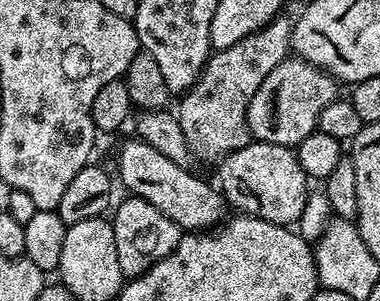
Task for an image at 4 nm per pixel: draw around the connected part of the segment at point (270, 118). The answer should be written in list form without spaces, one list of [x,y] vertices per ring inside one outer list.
[[[285,59],[278,63],[278,67],[274,67],[274,71],[270,71],[270,75],[266,75],[266,79],[262,79],[262,87],[254,91],[254,99],[250,99],[248,108],[248,129],[257,141],[289,147],[300,145],[302,139],[306,139],[306,135],[317,132],[322,111],[330,102],[337,100],[336,88],[338,88],[336,78],[314,67],[309,61]]]

